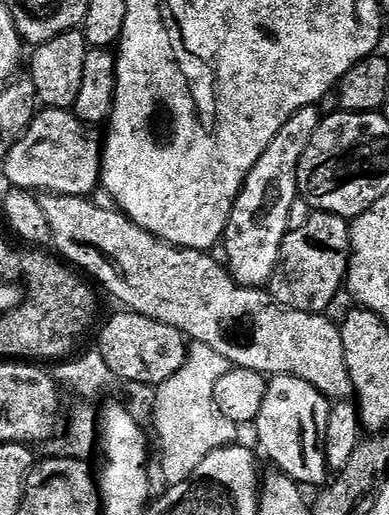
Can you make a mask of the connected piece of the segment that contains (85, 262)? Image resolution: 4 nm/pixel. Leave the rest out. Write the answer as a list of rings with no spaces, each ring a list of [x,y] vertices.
[[[45,194],[40,197],[40,201],[43,214],[47,214],[47,222],[51,226],[52,247],[59,253],[60,259],[80,270],[86,277],[94,276],[121,303],[118,305],[147,318],[155,318],[155,322],[175,326],[175,330],[179,330],[190,341],[198,340],[203,342],[203,346],[211,346],[211,350],[223,354],[223,358],[227,358],[234,368],[263,372],[269,378],[303,378],[303,382],[311,382],[311,386],[315,386],[315,390],[319,390],[331,402],[353,396],[353,383],[347,370],[347,358],[343,354],[341,330],[336,323],[332,324],[328,320],[328,315],[291,310],[274,302],[268,291],[241,287],[229,275],[228,267],[208,251],[200,248],[179,249],[173,244],[167,244],[134,224],[120,210],[92,204],[92,199],[84,196]]]

